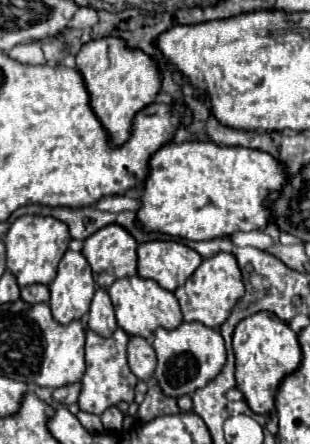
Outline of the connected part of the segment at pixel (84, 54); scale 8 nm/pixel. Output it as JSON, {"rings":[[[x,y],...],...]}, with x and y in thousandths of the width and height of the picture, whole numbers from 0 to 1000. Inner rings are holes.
{"rings":[[[335,81],[329,90],[277,95],[245,122],[245,153],[265,162],[277,198],[297,221],[297,243],[368,324],[400,324],[419,306],[432,257],[490,234],[516,207],[523,167],[510,140],[458,117],[452,108],[419,108],[406,90],[381,81]]]}

